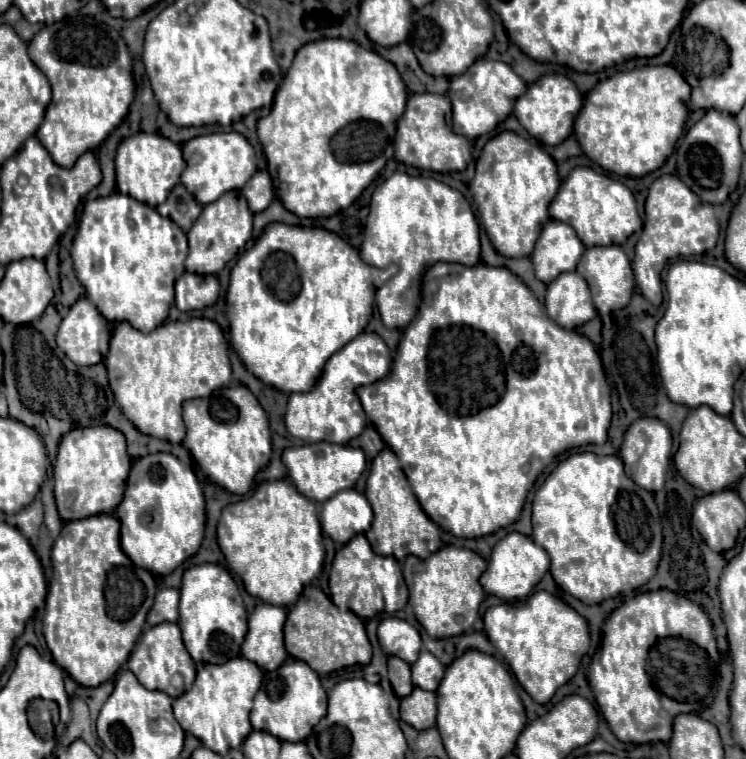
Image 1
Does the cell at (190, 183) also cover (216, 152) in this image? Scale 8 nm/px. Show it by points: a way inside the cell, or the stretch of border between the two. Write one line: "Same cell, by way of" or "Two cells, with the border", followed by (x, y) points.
Same cell, by way of (197, 178)

